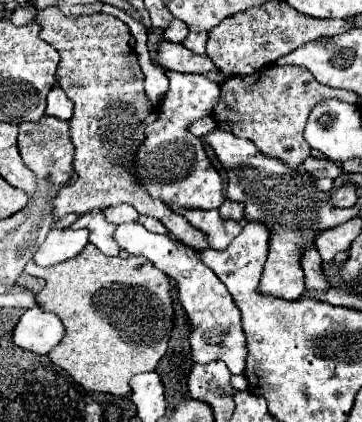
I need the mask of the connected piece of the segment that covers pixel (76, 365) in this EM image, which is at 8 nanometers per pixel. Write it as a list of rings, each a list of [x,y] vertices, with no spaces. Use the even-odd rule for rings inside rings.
[[[86,244],[86,248],[78,256],[50,268],[36,266],[30,260],[24,272],[46,280],[46,286],[38,292],[38,306],[46,312],[54,312],[66,328],[66,336],[62,338],[62,342],[48,354],[50,360],[56,366],[64,368],[86,392],[126,396],[130,394],[128,380],[134,374],[152,372],[160,358],[166,354],[168,338],[174,324],[174,308],[170,294],[172,286],[168,276],[162,270],[154,268],[154,264],[150,264],[142,256],[112,258],[104,256],[92,244]]]

